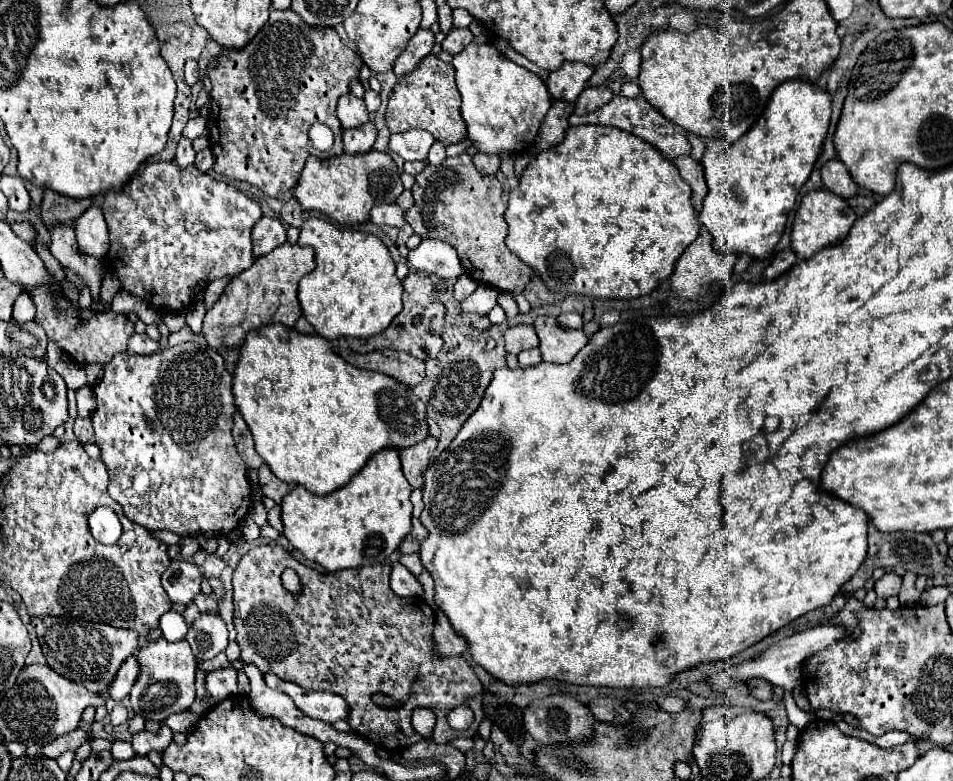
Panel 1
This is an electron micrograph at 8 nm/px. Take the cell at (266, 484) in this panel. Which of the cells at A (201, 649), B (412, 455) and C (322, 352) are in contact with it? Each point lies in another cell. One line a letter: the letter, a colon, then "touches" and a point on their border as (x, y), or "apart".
A: apart
B: apart
C: touches (276, 475)

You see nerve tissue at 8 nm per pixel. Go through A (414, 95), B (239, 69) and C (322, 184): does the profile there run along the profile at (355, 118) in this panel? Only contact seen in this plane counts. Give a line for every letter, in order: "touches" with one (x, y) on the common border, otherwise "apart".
A: apart
B: touches (336, 110)
C: apart

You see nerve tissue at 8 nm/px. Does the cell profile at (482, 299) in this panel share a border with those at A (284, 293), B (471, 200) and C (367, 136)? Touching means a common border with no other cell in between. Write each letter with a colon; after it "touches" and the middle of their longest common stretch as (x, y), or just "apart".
A: apart
B: touches (490, 285)
C: apart

